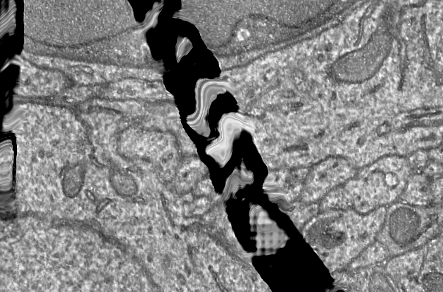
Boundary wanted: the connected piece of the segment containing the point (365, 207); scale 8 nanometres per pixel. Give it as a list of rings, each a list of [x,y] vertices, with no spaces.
[[[388,155],[359,169],[352,179],[342,185],[342,189],[350,202],[350,208],[359,214],[366,214],[380,206],[389,206],[398,201],[412,173],[407,157]]]

